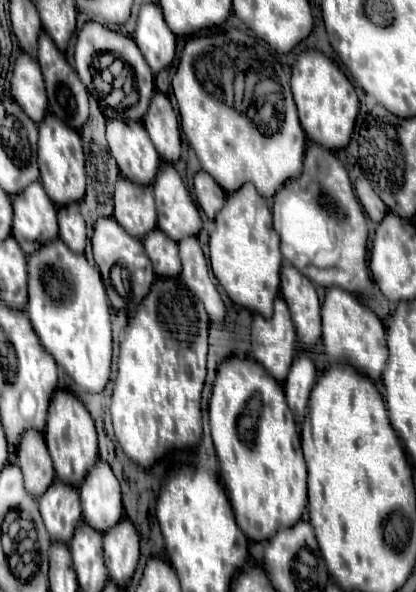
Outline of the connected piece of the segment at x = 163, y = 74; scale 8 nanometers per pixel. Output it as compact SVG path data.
M164 69L156 75L155 85L157 90L162 93L167 93L171 89L171 78L168 69Z

